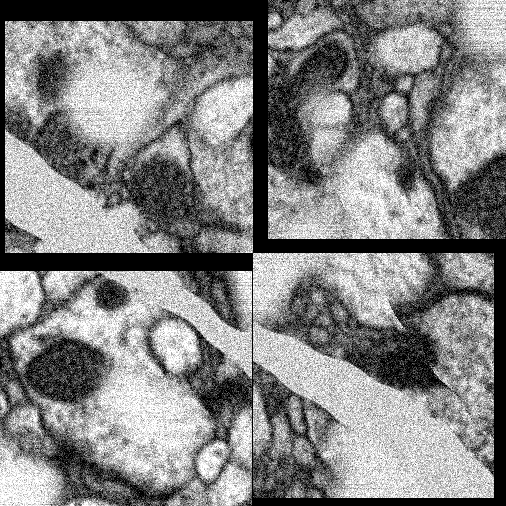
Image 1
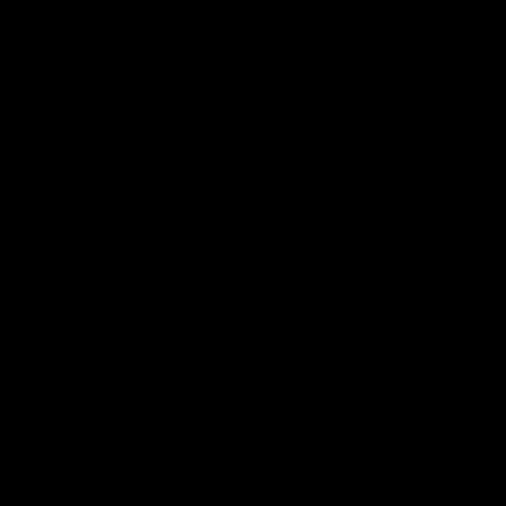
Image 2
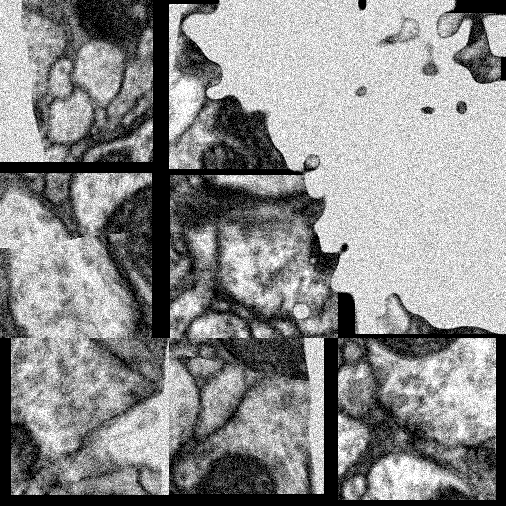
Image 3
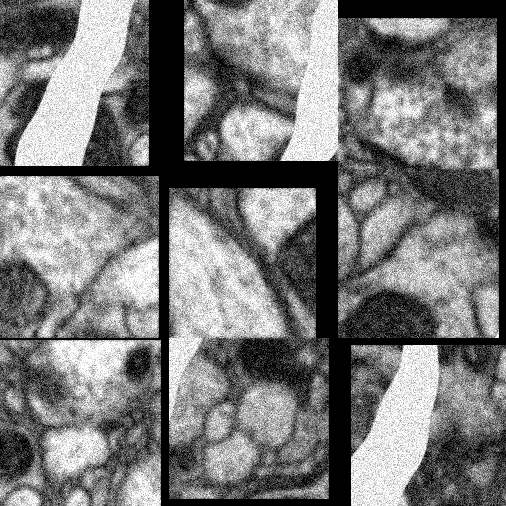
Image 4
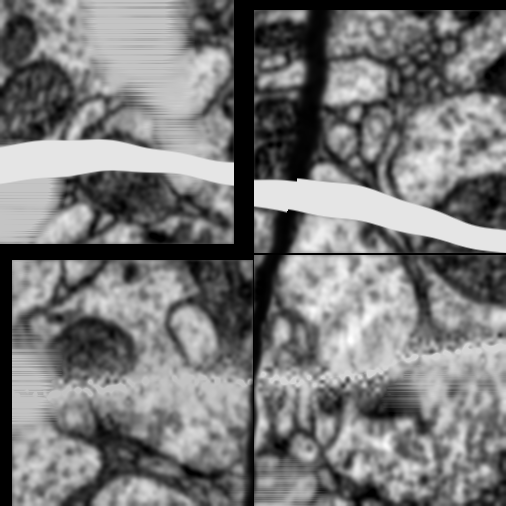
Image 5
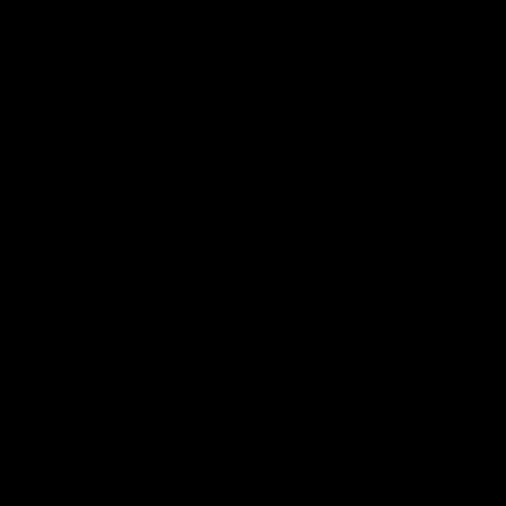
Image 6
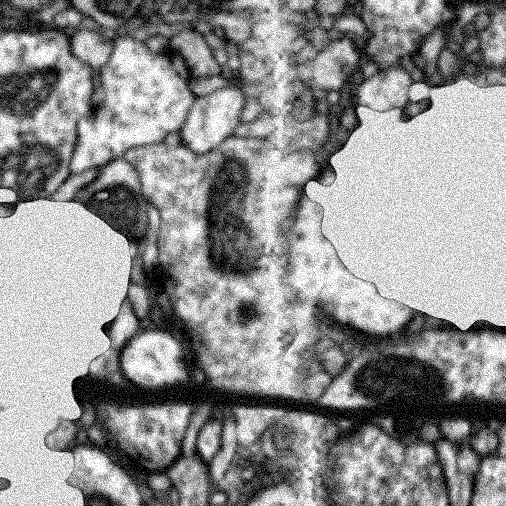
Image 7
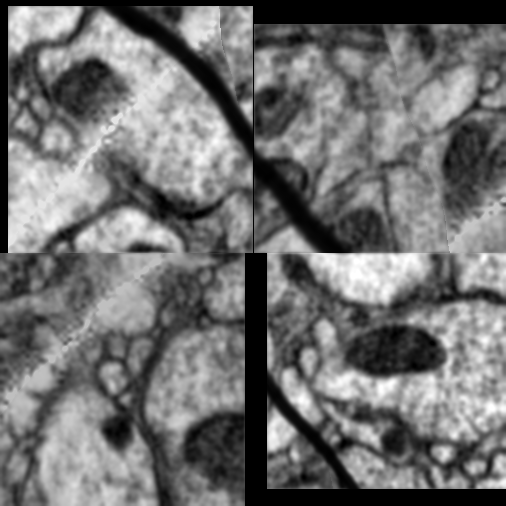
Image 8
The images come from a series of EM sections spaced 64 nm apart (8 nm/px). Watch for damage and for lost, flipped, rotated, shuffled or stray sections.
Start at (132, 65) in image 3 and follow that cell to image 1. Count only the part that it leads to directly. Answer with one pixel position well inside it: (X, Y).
(304, 452)

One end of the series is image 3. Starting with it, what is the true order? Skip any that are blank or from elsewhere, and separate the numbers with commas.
3, 4, 5, 1, 8, 7

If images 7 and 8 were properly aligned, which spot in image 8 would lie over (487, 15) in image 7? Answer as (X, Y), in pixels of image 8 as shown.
(210, 268)

